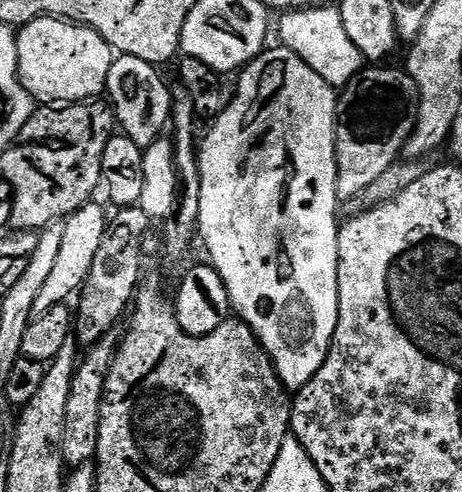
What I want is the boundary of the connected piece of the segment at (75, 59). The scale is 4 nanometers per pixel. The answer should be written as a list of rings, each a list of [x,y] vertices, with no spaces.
[[[41,16],[16,33],[17,79],[34,101],[45,106],[93,102],[106,91],[108,71],[115,59],[113,48],[103,37],[83,24]]]

